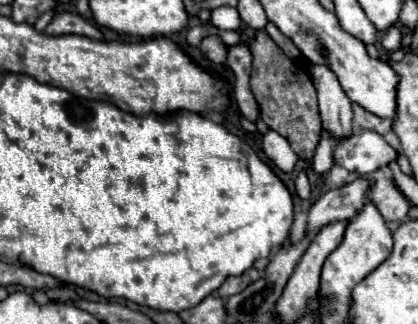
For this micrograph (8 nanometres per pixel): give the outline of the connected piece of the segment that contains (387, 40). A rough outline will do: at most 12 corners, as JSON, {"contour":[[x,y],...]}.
{"contour":[[400,27],[386,31],[380,45],[392,53],[400,49]]}

